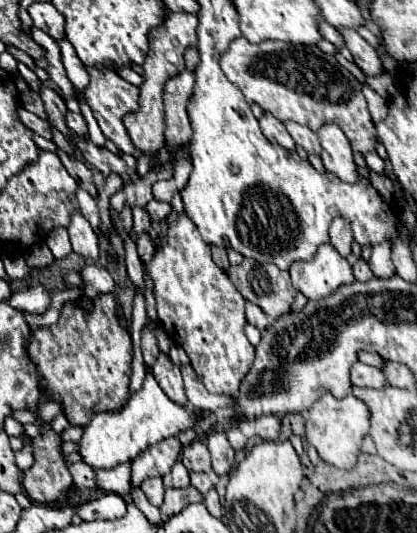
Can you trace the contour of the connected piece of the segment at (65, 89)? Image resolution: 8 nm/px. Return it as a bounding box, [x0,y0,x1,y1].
[31,28,75,96]

